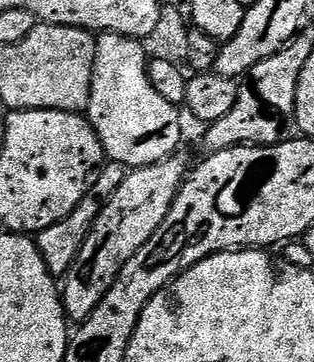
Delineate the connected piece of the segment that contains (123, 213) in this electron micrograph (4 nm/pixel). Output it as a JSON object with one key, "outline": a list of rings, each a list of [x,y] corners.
{"outline":[[[171,156],[151,166],[139,166],[131,169],[126,175],[124,184],[120,184],[120,188],[116,188],[116,192],[112,192],[112,200],[108,200],[104,204],[88,240],[84,240],[84,248],[80,248],[80,256],[76,256],[74,265],[64,275],[64,285],[61,287],[60,293],[62,304],[66,308],[67,319],[71,323],[81,324],[88,316],[92,316],[96,304],[100,304],[100,300],[104,300],[104,296],[108,296],[108,288],[112,288],[116,276],[120,276],[120,268],[124,268],[124,264],[128,264],[128,260],[132,260],[132,256],[136,256],[136,252],[140,252],[140,248],[144,248],[144,244],[148,244],[148,240],[152,240],[156,228],[160,228],[160,224],[164,224],[164,216],[168,216],[170,205],[176,200],[178,190],[188,177],[188,165],[186,166],[184,159],[178,157]]]}

